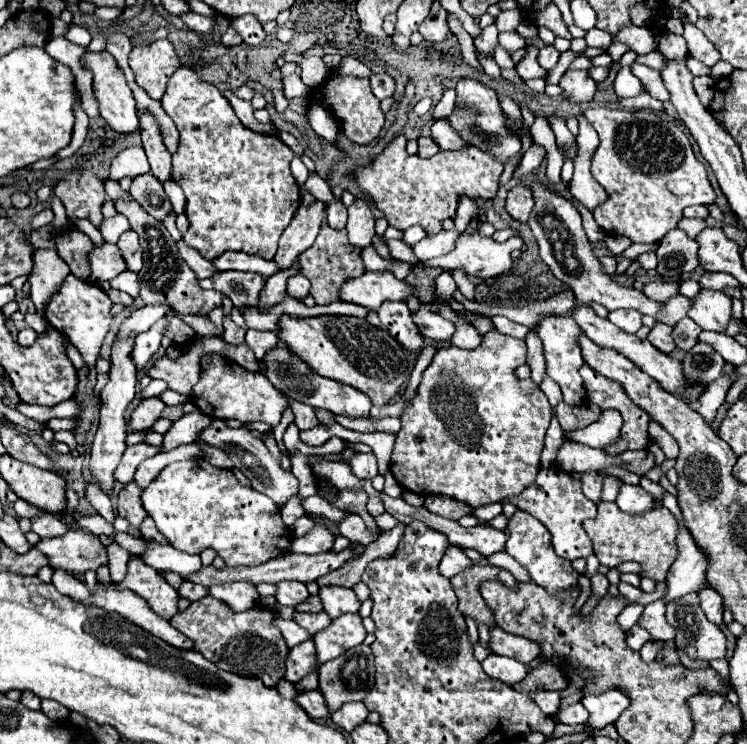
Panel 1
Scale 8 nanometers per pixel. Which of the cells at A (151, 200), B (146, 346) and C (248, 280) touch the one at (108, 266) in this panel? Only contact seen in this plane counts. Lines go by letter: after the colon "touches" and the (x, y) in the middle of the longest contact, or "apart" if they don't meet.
A: apart
B: apart
C: apart

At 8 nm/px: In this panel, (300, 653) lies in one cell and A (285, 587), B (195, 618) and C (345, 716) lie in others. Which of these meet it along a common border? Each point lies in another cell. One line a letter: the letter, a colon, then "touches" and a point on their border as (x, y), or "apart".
A: apart
B: touches (284, 662)
C: apart

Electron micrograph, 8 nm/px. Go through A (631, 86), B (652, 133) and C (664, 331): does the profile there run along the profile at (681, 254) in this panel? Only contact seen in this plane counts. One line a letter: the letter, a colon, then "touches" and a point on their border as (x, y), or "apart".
A: apart
B: touches (666, 233)
C: apart

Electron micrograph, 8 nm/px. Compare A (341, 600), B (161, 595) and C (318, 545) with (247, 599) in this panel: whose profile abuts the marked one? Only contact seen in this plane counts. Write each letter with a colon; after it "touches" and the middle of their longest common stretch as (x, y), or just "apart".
A: apart
B: apart
C: apart

